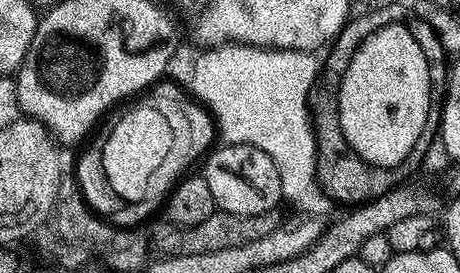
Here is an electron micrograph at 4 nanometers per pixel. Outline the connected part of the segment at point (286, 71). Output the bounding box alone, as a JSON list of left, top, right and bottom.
[190,44,318,201]

